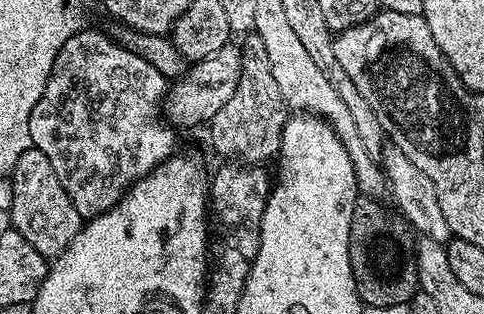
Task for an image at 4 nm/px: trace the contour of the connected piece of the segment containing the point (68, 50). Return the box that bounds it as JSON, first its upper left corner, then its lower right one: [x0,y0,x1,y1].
[29,27,169,219]

